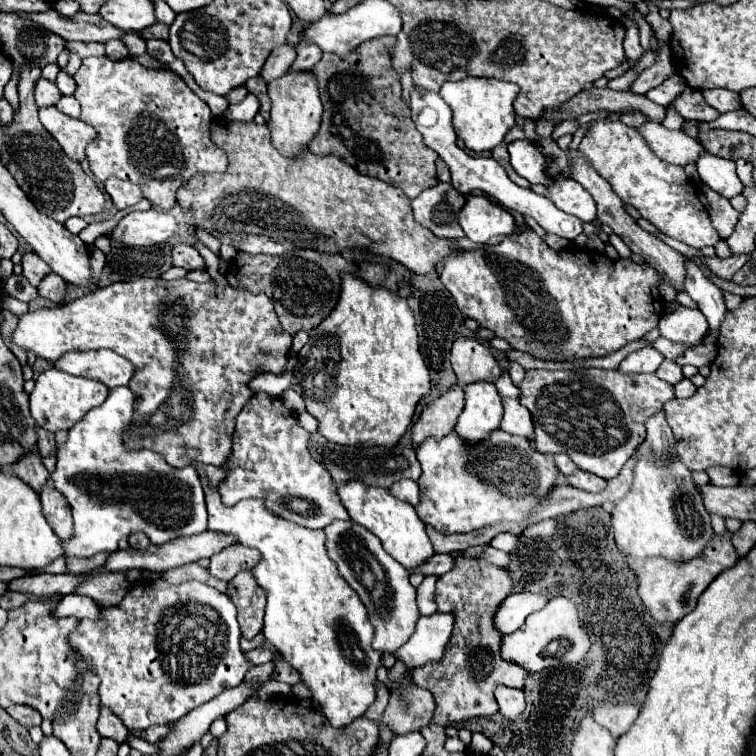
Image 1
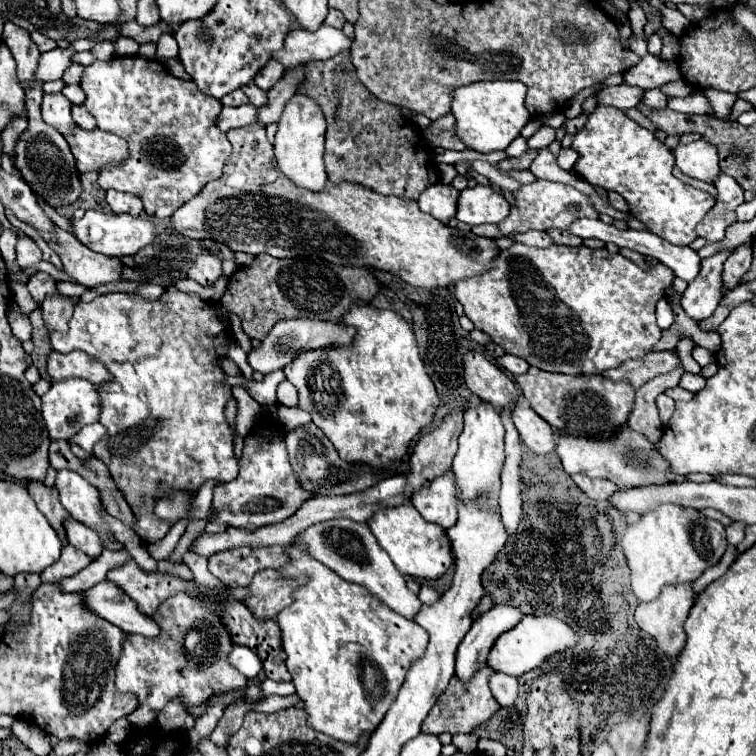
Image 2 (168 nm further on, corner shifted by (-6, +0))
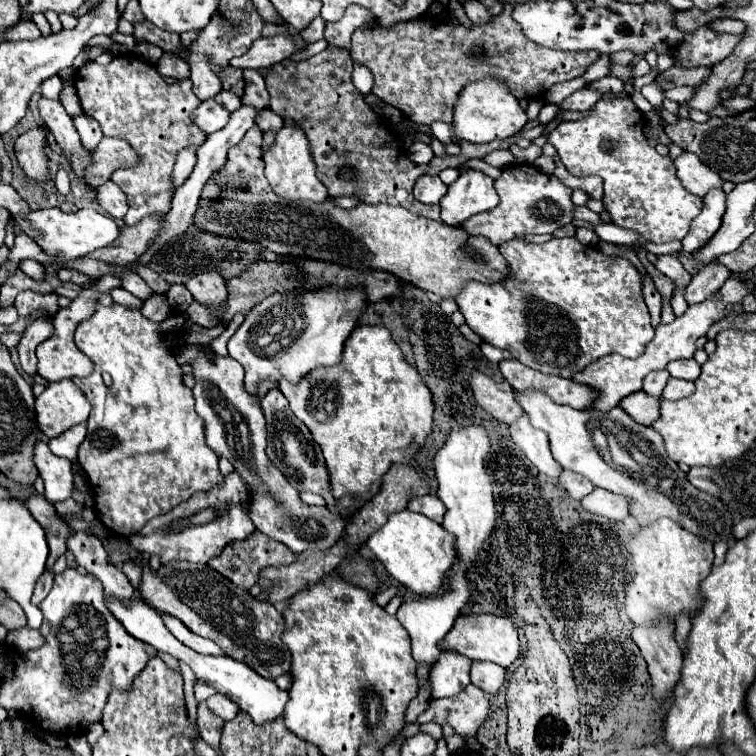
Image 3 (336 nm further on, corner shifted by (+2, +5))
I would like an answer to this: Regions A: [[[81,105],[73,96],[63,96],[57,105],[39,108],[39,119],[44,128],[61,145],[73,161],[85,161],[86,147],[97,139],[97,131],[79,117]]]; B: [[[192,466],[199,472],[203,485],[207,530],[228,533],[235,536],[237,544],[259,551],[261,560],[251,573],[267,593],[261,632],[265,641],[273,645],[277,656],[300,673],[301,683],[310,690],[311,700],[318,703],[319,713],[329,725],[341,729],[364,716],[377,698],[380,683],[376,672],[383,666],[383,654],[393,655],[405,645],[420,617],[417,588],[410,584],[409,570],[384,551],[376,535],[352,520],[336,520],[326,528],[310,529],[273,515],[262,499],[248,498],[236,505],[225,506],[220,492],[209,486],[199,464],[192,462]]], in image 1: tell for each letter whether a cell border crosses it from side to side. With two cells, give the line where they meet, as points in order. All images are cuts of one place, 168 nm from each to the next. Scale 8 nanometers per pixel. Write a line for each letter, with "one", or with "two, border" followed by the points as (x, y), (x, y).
A: two, border (55, 105), (61, 112), (78, 118)
B: two, border (323, 529), (326, 553), (365, 607), (366, 616), (374, 630), (371, 645), (383, 653)

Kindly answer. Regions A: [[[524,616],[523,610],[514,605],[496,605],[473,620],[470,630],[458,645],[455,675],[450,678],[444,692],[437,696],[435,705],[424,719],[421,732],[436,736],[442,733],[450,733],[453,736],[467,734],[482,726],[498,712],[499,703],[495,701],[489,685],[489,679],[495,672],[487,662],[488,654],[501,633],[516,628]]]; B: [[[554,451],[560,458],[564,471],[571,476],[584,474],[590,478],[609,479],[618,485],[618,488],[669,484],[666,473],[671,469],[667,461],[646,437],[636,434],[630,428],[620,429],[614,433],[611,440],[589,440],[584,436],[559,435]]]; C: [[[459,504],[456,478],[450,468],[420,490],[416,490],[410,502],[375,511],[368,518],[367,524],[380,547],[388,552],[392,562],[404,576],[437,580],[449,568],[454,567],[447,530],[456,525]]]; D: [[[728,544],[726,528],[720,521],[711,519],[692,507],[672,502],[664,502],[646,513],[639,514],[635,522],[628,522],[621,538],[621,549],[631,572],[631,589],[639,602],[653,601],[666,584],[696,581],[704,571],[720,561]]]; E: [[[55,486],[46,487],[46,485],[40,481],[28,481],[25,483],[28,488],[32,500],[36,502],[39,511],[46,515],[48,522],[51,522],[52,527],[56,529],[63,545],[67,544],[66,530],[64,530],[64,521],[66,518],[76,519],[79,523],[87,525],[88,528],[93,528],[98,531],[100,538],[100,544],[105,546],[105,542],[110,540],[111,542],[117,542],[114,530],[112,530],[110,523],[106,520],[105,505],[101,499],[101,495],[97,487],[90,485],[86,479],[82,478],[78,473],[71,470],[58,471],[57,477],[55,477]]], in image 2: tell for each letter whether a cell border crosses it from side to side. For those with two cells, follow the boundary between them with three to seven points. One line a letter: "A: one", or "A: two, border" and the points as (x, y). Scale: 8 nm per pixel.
A: two, border (486, 662), (471, 677), (465, 680), (455, 675)
B: one
C: two, border (410, 501), (424, 519), (439, 524), (446, 530)
D: one
E: two, border (55, 485), (59, 494), (59, 500), (63, 508), (70, 515)

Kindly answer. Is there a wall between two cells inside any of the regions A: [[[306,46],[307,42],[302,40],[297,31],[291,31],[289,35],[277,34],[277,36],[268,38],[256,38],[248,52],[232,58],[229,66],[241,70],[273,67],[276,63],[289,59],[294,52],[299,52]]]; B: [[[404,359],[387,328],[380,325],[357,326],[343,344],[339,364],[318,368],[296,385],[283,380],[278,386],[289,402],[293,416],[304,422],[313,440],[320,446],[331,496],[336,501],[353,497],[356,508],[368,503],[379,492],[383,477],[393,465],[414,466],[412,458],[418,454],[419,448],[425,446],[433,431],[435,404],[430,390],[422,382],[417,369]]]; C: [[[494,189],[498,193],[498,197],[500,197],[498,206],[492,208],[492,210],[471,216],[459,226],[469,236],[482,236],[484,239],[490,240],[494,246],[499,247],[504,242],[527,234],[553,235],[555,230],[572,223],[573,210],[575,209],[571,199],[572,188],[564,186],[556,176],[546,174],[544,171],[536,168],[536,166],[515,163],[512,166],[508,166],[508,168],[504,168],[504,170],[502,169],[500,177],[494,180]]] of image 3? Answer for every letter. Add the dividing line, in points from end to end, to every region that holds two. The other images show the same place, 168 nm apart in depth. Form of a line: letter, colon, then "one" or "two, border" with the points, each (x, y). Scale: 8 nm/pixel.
A: one
B: one
C: one

